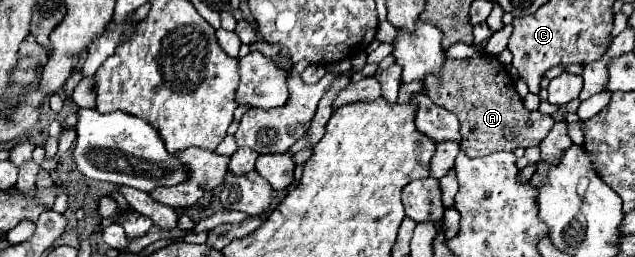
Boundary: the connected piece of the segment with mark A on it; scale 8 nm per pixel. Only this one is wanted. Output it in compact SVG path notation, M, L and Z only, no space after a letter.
M477 55L469 59L445 59L439 77L425 77L425 93L435 105L455 113L461 121L461 149L471 157L495 151L513 151L517 147L539 145L553 127L553 117L539 111L527 111L515 91L513 79L495 55Z

